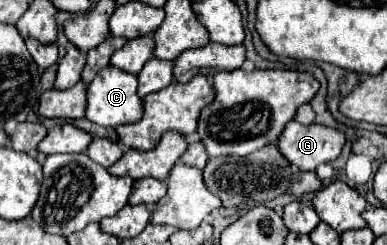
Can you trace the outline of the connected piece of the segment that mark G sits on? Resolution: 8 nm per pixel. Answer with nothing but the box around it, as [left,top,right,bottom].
[278,119,346,171]

